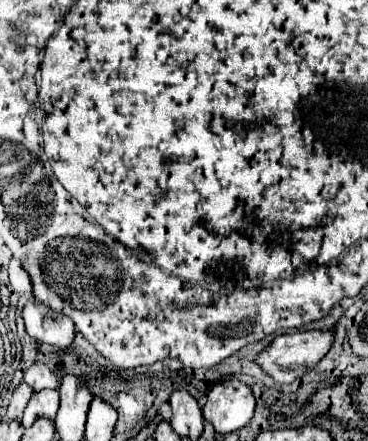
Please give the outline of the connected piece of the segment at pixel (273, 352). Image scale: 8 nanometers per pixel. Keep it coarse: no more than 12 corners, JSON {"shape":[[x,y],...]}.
{"shape":[[332,331],[278,335],[256,355],[290,385],[328,353]]}

